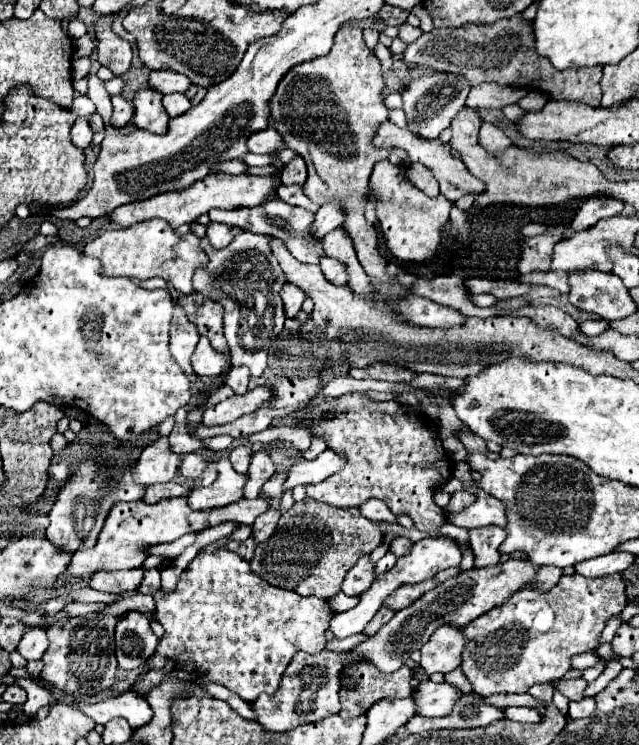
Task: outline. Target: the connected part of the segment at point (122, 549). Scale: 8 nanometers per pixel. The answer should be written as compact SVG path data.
M166 498L166 500L158 500L156 504L146 504L144 500L118 502L110 508L110 514L106 516L98 544L94 548L82 548L82 552L76 552L72 556L68 572L80 576L80 574L94 574L100 570L114 572L114 570L142 568L144 560L148 558L148 550L152 546L170 544L184 534L202 532L222 522L236 522L240 526L252 526L254 520L268 510L270 510L270 504L262 498L254 498L254 500L242 498L226 508L214 508L210 512L190 512L190 506L186 504L184 498Z

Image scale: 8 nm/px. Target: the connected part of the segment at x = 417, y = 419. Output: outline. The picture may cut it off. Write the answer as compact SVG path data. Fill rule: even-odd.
M354 392L332 400L320 400L298 416L276 418L270 428L296 424L308 426L312 436L322 438L334 452L348 458L346 466L336 476L320 484L308 484L306 496L340 508L362 506L370 498L380 498L396 516L410 516L418 530L436 530L446 522L432 496L436 486L444 486L452 476L452 464L440 444L438 424L418 408L402 406L394 400L376 402L364 392ZM326 414L334 416L328 420ZM430 470L436 470L436 476L430 474Z

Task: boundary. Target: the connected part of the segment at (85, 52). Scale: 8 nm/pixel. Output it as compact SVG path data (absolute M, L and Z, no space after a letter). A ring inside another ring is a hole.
M90 34L82 36L80 40L74 42L74 58L82 58L82 56L92 56L94 52L94 40Z

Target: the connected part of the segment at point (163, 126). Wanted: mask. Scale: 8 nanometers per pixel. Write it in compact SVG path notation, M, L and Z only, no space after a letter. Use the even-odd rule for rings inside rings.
M150 86L136 92L132 122L146 132L166 134L170 116L162 108L162 96L158 96L158 92L154 92Z

